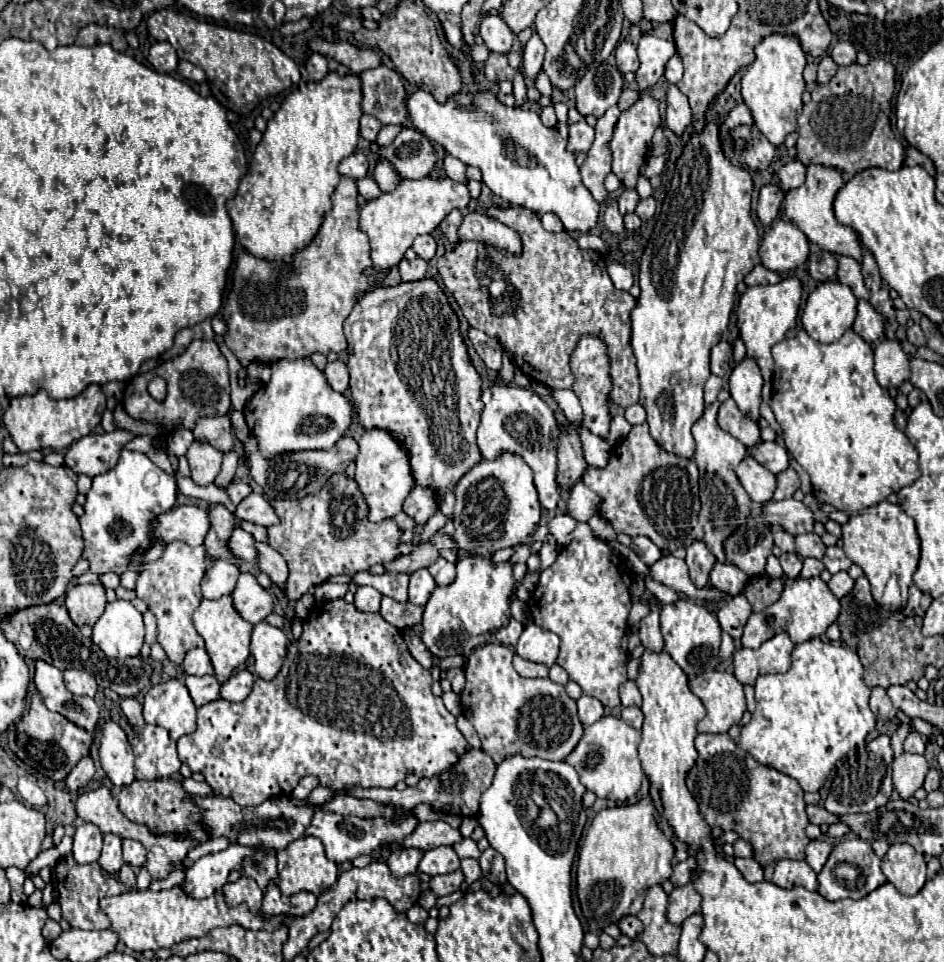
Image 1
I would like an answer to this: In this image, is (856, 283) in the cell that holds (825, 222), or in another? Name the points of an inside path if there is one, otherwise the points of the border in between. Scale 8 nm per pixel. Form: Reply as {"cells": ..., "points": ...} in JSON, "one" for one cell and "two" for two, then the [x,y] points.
{"cells":"two","points":[[837,255],[849,256],[850,258],[854,258],[854,260],[861,262]]}

